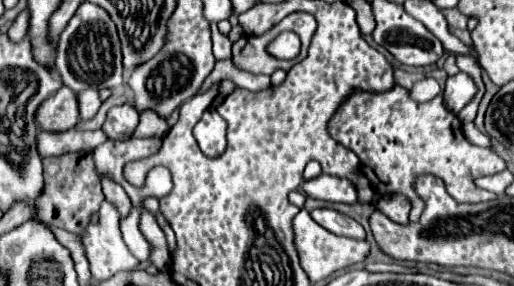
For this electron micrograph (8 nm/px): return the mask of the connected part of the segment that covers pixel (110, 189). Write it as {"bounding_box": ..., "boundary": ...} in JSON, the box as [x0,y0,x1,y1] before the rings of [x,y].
{"bounding_box":[102,179,132,221],"boundary":[[[102,179],[102,193],[104,193],[106,201],[112,203],[112,205],[118,209],[120,221],[126,219],[128,213],[132,211],[132,205],[130,205],[130,199],[128,199],[128,195],[124,193],[124,189],[122,189],[120,185],[112,183],[110,179]]]}

